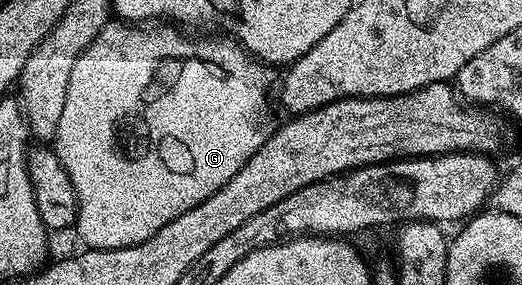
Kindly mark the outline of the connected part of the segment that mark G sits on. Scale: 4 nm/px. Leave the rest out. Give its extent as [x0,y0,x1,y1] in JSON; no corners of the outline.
[54,22,272,248]

